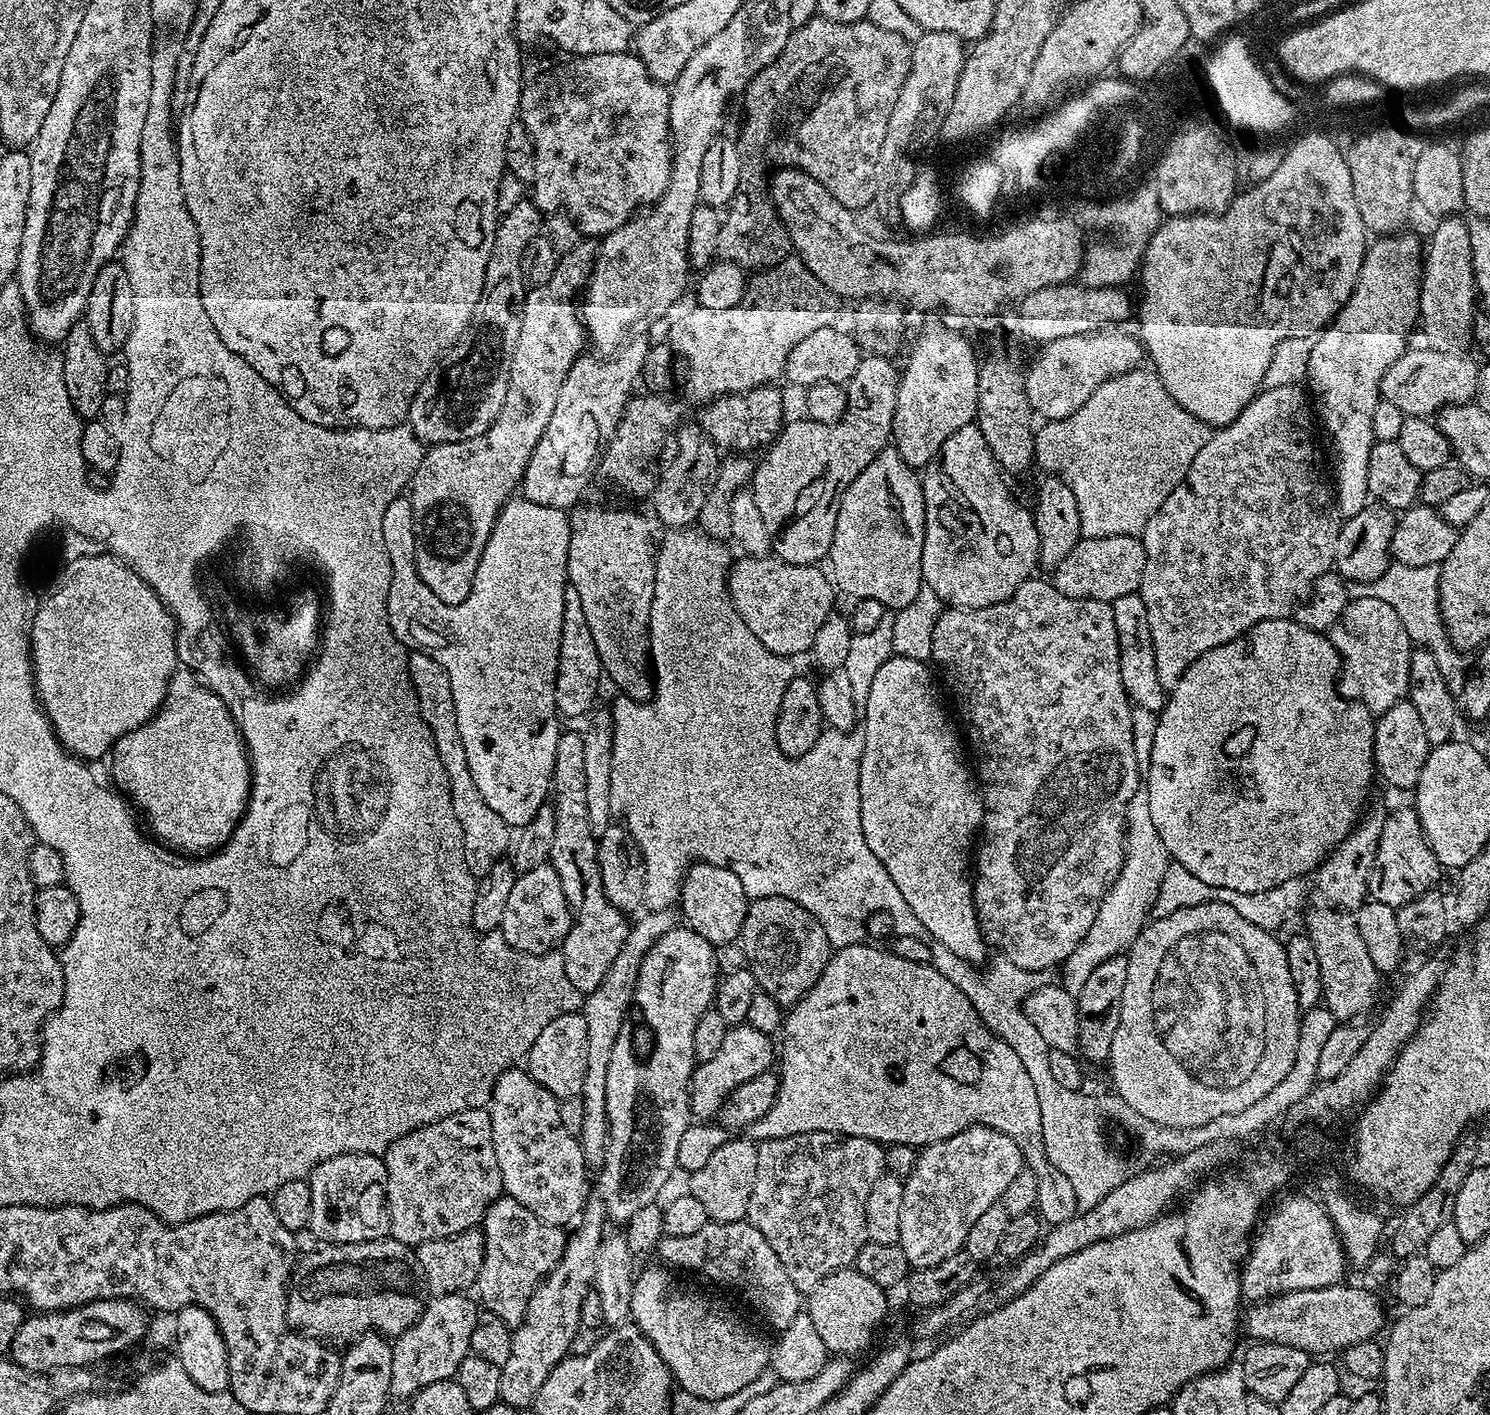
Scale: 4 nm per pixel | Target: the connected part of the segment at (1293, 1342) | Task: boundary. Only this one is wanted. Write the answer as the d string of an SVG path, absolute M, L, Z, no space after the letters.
M1341 1282L1334 1286L1326 1286L1325 1288L1319 1288L1318 1290L1294 1290L1290 1294L1282 1294L1281 1296L1272 1296L1269 1300L1261 1300L1253 1303L1252 1308L1247 1309L1246 1312L1246 1328L1248 1324L1248 1332L1253 1337L1251 1338L1256 1342L1263 1342L1266 1344L1285 1344L1286 1346L1294 1346L1298 1350L1311 1354L1313 1357L1320 1358L1325 1354L1332 1354L1328 1352L1336 1352L1336 1354L1343 1353L1344 1349L1354 1346L1354 1342L1366 1342L1367 1340L1376 1340L1379 1337L1380 1327L1381 1332L1385 1327L1384 1324L1384 1304L1371 1292L1368 1288L1355 1288L1354 1285L1348 1284L1349 1282Z

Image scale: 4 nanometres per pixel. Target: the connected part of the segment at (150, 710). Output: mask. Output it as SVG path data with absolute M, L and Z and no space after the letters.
M121 564L118 570L108 570L108 592L92 596L92 606L70 606L70 612L56 614L56 612L41 612L35 609L29 625L29 640L32 650L32 668L35 674L36 692L40 699L41 708L48 716L52 728L56 732L60 743L74 756L91 760L90 758L104 757L111 751L122 734L130 734L138 730L151 716L155 716L168 695L168 679L176 671L179 660L176 650L176 620L168 612L166 605L154 594L154 590L143 578L132 569L129 564Z

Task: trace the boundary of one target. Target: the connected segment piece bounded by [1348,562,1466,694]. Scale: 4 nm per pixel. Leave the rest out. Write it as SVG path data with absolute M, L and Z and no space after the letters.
M1389 563L1388 568L1376 580L1369 584L1348 584L1348 594L1352 598L1379 598L1386 606L1394 609L1394 614L1406 626L1406 634L1412 639L1413 645L1428 648L1442 672L1442 678L1448 684L1448 689L1459 694L1464 685L1466 664L1464 668L1463 651L1453 648L1448 640L1440 614L1440 565L1406 566L1405 564Z

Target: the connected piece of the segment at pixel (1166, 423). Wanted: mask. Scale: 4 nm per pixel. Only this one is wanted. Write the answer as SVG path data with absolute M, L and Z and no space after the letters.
M1139 367L1102 382L1102 386L1090 394L1082 410L1061 420L1041 423L1035 433L1035 467L1040 467L1041 473L1060 476L1062 482L1070 486L1082 518L1081 537L1110 538L1143 533L1158 506L1162 506L1162 502L1166 502L1166 498L1170 498L1173 490L1184 481L1190 462L1194 462L1198 450L1202 450L1208 441L1210 428L1170 396L1155 372Z

